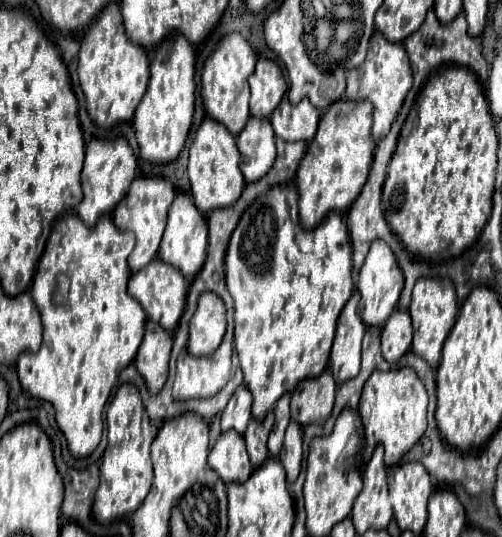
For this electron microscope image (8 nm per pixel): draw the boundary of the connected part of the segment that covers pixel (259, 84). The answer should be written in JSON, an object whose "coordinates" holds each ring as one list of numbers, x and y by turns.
{"coordinates":[[259,59,253,75,249,77,251,87,251,115,253,117,271,117,281,99,285,97,287,83,281,75,281,69,267,59]]}

